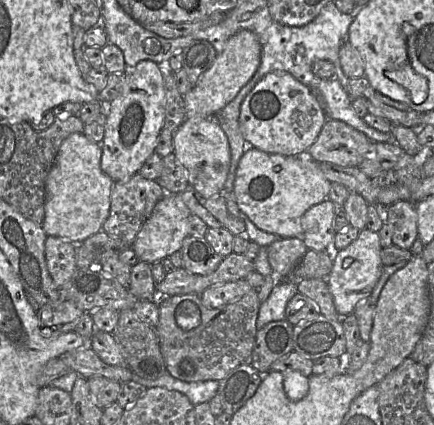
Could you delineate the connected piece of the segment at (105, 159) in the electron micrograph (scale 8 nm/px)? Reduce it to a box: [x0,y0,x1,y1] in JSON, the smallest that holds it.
[101,61,165,182]

